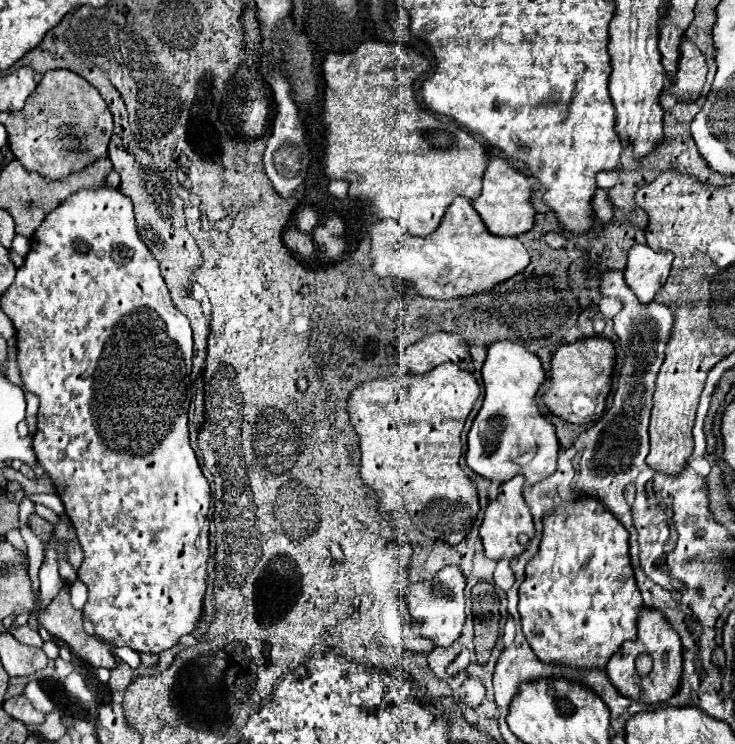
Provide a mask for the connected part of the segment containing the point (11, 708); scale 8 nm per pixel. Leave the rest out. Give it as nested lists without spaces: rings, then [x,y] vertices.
[[[23,694],[5,700],[5,702],[3,702],[3,710],[5,710],[11,718],[15,718],[15,720],[27,724],[27,726],[29,726],[29,724],[35,724],[35,726],[37,726],[37,724],[43,724],[43,722],[45,722],[45,714],[39,712],[39,710],[35,710]]]

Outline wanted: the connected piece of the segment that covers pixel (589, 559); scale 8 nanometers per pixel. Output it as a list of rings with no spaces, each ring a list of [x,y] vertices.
[[[597,500],[577,502],[543,518],[543,540],[537,556],[527,564],[525,580],[519,586],[519,614],[523,634],[545,664],[573,666],[581,670],[605,670],[609,658],[625,640],[637,638],[637,620],[643,610],[629,562],[627,530]]]

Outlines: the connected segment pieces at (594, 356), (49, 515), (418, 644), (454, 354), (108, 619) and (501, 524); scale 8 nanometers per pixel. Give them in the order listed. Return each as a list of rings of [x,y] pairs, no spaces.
[[[591,336],[579,338],[571,344],[563,344],[551,356],[551,388],[543,394],[547,410],[571,424],[593,424],[603,408],[607,394],[611,390],[611,370],[613,370],[613,344],[607,338]]]
[[[37,504],[37,506],[35,506],[35,514],[45,518],[53,528],[55,528],[55,526],[57,526],[57,522],[59,522],[59,516],[57,516],[51,508],[43,506],[43,504]]]
[[[420,634],[419,636],[409,638],[409,640],[405,640],[405,648],[407,648],[407,650],[411,650],[412,652],[429,652],[432,650],[433,646],[433,642],[423,638]]]
[[[435,332],[423,336],[397,356],[397,362],[411,374],[425,374],[445,362],[453,362],[461,368],[467,368],[469,360],[471,358],[467,342],[461,338],[461,334],[449,332]]]
[[[107,184],[99,190],[81,190],[55,208],[31,238],[31,250],[25,256],[23,266],[17,270],[17,278],[11,288],[1,294],[1,310],[11,318],[17,332],[17,362],[21,382],[27,392],[39,398],[37,432],[33,436],[33,450],[45,474],[53,480],[55,492],[65,504],[65,512],[77,532],[83,564],[77,578],[89,588],[89,600],[83,608],[85,618],[93,624],[95,634],[113,646],[129,646],[135,652],[159,654],[179,642],[183,634],[191,634],[203,608],[207,558],[209,558],[209,482],[201,474],[195,452],[189,446],[187,410],[191,402],[191,354],[193,336],[189,318],[173,306],[169,290],[161,276],[161,268],[155,262],[149,248],[137,234],[133,206],[119,190],[111,190]]]
[[[517,476],[499,488],[499,498],[495,502],[489,502],[485,510],[485,520],[479,528],[479,538],[485,548],[485,556],[491,560],[513,560],[519,554],[523,554],[529,540],[533,540],[535,528],[533,518],[529,512],[529,506],[525,506],[523,500],[523,478]]]

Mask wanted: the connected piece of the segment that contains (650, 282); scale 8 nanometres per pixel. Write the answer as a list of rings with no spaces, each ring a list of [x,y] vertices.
[[[637,244],[629,250],[629,262],[623,274],[627,286],[635,292],[639,302],[647,304],[653,300],[655,292],[665,284],[669,276],[671,262],[671,252],[659,252],[647,244]]]

